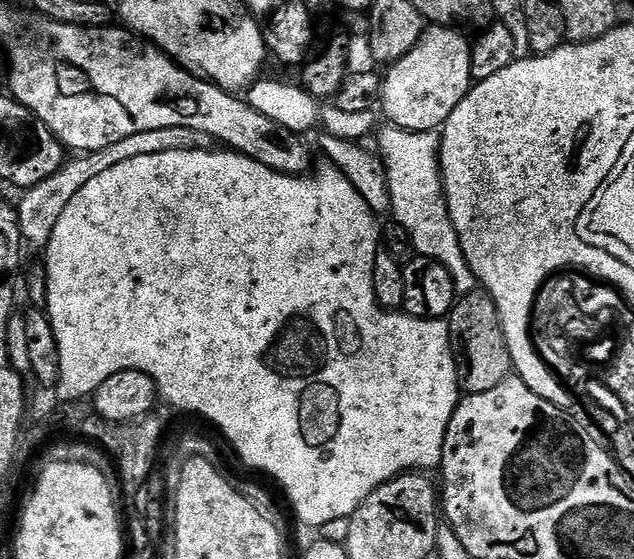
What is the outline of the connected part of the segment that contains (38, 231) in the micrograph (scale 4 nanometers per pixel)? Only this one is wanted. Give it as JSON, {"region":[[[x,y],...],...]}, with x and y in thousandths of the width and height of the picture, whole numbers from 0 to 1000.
{"region":[[[256,227],[254,233],[238,233],[238,236],[222,236],[194,247],[169,265],[118,279],[114,288],[104,288],[93,301],[88,311],[80,311],[71,324],[62,326],[58,333],[41,338],[35,345],[33,361],[28,360],[28,397],[33,403],[33,419],[38,435],[49,445],[73,445],[76,433],[82,426],[84,411],[88,410],[90,397],[103,379],[103,369],[115,358],[115,349],[128,340],[137,326],[162,311],[177,297],[185,297],[189,290],[203,288],[207,283],[221,281],[222,275],[259,274],[262,268],[323,268],[338,270],[344,263],[345,252],[336,240],[328,240],[317,233],[301,233],[292,227]]]}

